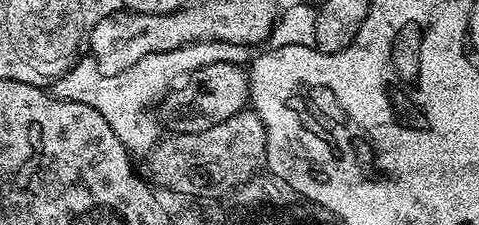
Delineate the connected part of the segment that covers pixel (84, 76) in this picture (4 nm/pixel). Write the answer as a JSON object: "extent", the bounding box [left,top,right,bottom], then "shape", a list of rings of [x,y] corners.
{"extent":[50,42,248,155],"shape":[[[194,42],[188,46],[175,48],[169,52],[145,54],[133,68],[125,68],[125,72],[103,74],[95,59],[90,56],[80,57],[75,67],[50,83],[50,93],[61,100],[69,100],[77,104],[89,104],[117,132],[121,144],[128,151],[146,155],[154,151],[160,141],[161,123],[156,114],[156,106],[180,80],[186,79],[195,71],[209,64],[233,64],[243,66],[248,61],[248,47],[228,42]]]}

